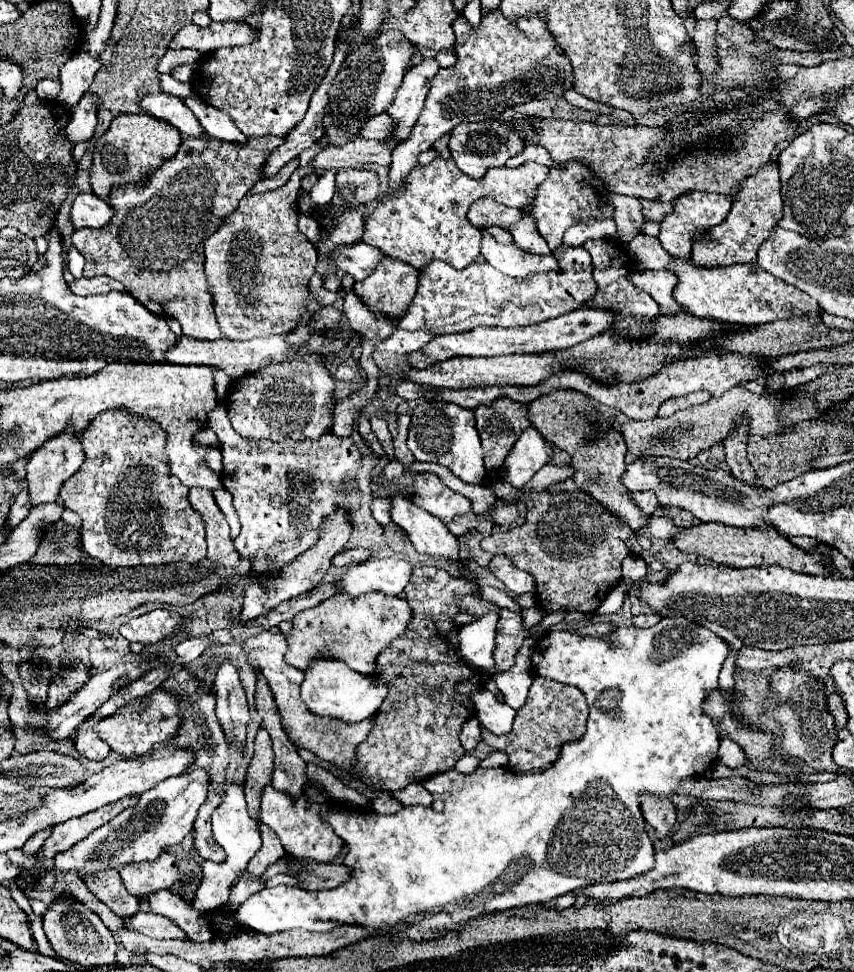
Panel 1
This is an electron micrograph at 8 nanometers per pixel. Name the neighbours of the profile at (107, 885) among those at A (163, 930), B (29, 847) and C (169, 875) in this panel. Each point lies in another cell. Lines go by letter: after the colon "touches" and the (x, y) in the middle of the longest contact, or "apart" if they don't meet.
A: touches (132, 916)
B: apart
C: touches (125, 887)

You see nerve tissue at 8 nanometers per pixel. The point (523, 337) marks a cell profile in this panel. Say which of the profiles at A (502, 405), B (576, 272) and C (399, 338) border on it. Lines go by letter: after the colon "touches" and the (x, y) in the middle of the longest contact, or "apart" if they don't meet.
A: apart
B: touches (509, 326)
C: touches (427, 343)

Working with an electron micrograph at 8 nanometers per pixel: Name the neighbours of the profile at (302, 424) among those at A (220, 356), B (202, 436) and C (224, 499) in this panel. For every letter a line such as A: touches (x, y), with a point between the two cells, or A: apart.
A: touches (264, 366)
B: apart
C: apart

